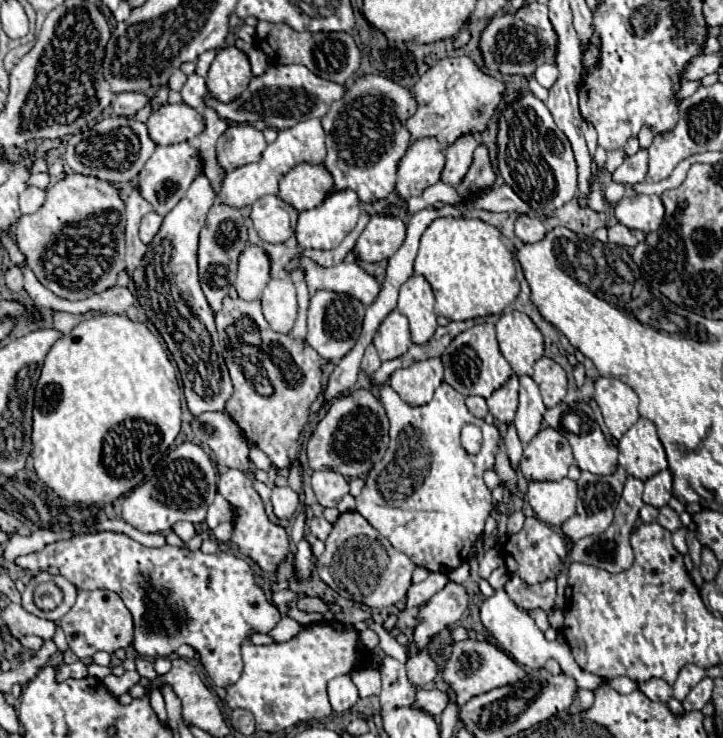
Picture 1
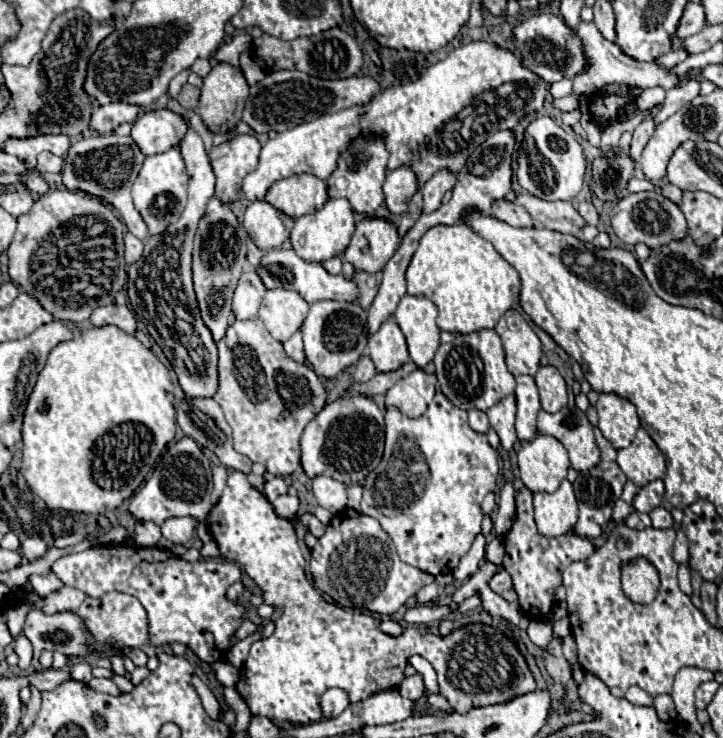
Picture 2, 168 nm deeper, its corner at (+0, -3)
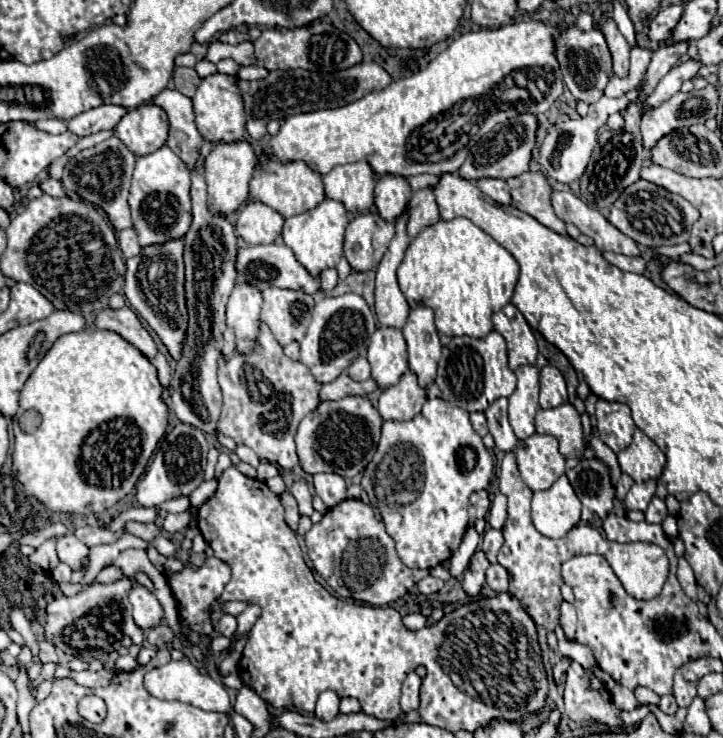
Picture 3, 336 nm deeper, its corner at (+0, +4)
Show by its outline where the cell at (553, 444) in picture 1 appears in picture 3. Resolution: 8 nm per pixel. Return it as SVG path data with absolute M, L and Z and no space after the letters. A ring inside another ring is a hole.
M534 433L532 437L518 441L516 457L522 481L532 491L550 489L566 471L564 457L558 451L558 441L552 435Z

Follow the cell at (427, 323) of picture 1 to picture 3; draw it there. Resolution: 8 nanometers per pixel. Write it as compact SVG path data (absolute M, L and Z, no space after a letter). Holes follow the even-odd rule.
M426 305L412 309L402 331L408 343L410 371L418 377L418 385L428 391L436 379L436 365L442 349L434 325L434 311Z

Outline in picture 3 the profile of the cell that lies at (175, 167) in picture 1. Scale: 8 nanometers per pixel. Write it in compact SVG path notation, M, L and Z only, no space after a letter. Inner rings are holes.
M166 145L156 153L136 159L136 169L132 177L130 197L128 197L134 231L142 247L162 245L172 239L182 239L192 223L190 211L190 171L180 157Z

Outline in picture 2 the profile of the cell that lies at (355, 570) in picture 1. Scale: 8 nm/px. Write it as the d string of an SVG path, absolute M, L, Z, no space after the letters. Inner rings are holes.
M352 508L338 512L328 524L326 534L318 538L318 544L312 550L310 572L314 586L332 596L338 604L388 616L404 606L404 602L422 586L434 582L430 574L398 558L390 536L374 518Z

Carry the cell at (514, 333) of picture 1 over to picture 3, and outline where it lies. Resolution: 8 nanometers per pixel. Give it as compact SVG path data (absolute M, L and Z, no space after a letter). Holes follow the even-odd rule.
M508 303L492 317L492 321L494 329L506 339L510 369L516 369L520 365L534 365L538 347L524 315L512 303Z

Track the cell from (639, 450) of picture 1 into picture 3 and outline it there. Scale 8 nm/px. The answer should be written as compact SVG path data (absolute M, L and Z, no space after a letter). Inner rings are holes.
M636 429L634 441L618 453L618 463L624 473L628 473L636 483L642 483L662 475L666 457L644 431Z

